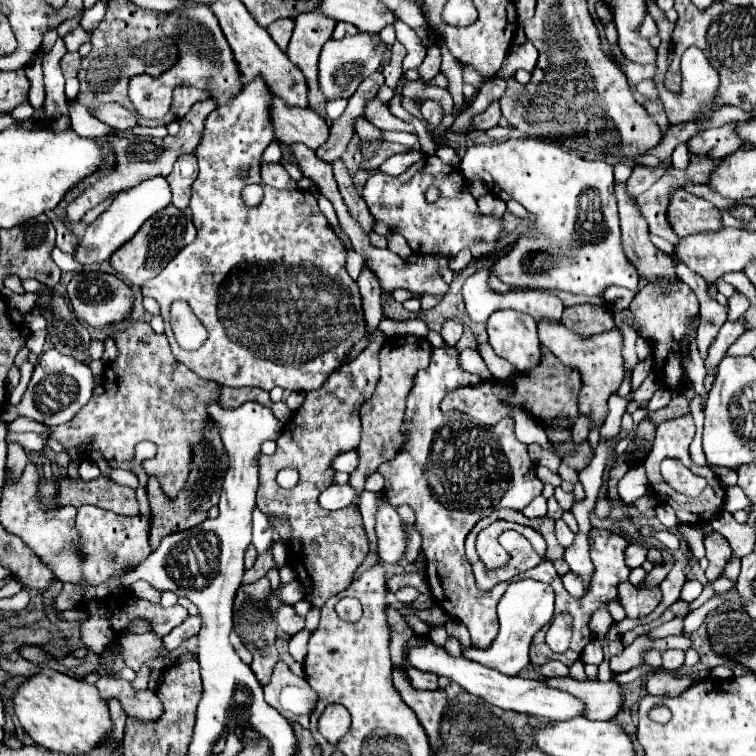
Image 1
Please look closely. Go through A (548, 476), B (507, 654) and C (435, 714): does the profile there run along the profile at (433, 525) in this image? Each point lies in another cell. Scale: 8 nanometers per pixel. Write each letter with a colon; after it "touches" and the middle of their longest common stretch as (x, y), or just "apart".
A: touches (538, 475)
B: touches (499, 623)
C: apart

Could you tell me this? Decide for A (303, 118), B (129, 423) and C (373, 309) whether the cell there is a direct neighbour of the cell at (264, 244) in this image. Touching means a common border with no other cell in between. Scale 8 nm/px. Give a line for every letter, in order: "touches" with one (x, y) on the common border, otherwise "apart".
A: touches (271, 118)
B: touches (187, 366)
C: touches (362, 307)

